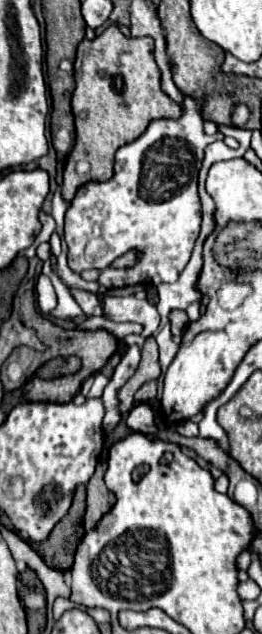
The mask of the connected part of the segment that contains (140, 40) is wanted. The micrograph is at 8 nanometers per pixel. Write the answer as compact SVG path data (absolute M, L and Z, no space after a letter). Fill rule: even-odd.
M107 27L93 41L84 38L77 48L75 61L75 91L73 91L73 115L75 115L75 147L69 153L61 195L71 201L77 189L89 181L107 181L113 175L113 155L121 145L135 141L153 119L177 119L181 107L171 101L159 87L159 69L153 59L151 37L125 37L119 27ZM87 49L99 51L99 55L85 55ZM77 161L89 161L91 171L79 175L75 171Z

